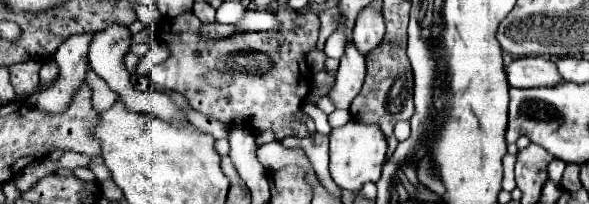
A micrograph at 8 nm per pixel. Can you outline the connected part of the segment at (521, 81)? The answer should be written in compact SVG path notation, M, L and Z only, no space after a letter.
M544 57L516 59L506 67L506 75L512 87L550 87L564 83L556 63Z

